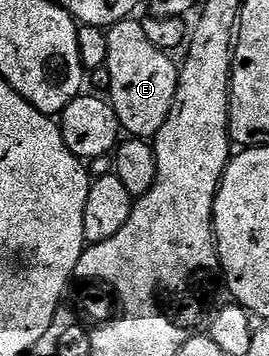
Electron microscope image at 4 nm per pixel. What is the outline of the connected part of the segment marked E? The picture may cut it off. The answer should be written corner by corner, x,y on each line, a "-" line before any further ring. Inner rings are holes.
126,18
108,27
108,62
106,68
109,76
109,101
119,118
122,131
132,139
154,139
167,115
174,105
175,90
178,89
179,68
168,53
152,45
144,33
143,22
135,18

